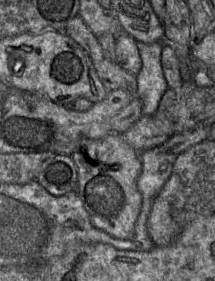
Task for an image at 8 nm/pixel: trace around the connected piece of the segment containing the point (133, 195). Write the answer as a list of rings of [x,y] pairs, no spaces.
[[[110,133],[100,139],[82,140],[71,155],[78,176],[78,195],[92,225],[118,239],[130,238],[142,205],[137,180],[142,171],[139,152],[120,133]]]

